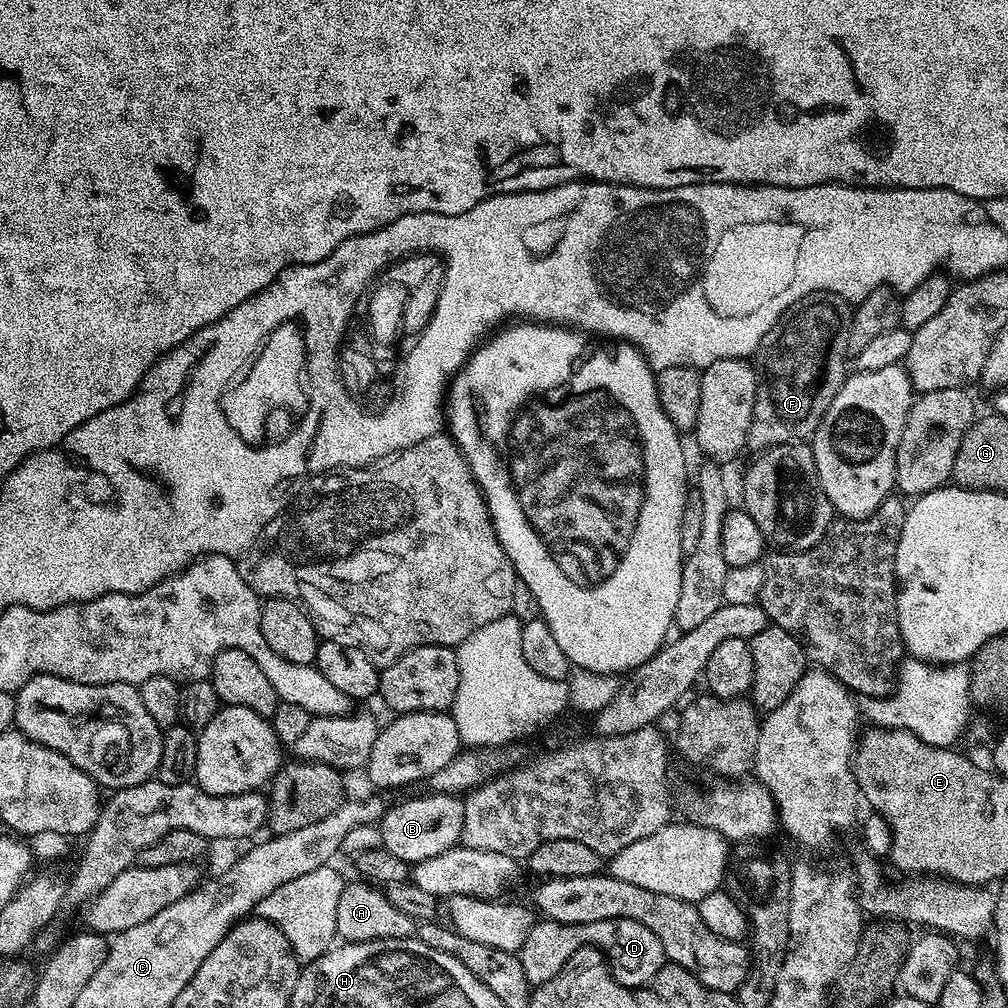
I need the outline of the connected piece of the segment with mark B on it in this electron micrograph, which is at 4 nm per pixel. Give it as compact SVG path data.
M429 791L428 796L412 796L396 805L385 807L384 817L378 822L382 830L383 848L394 858L402 858L408 865L417 864L434 854L457 847L461 843L464 801L459 795Z

